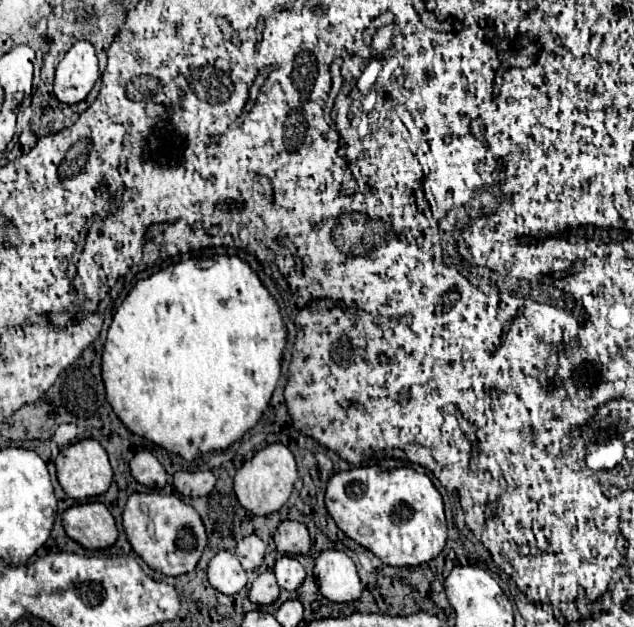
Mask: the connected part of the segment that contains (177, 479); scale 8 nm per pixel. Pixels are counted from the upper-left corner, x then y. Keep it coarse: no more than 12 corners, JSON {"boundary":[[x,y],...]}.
{"boundary":[[176,472],[174,488],[186,498],[212,492],[216,478],[206,472]]}

